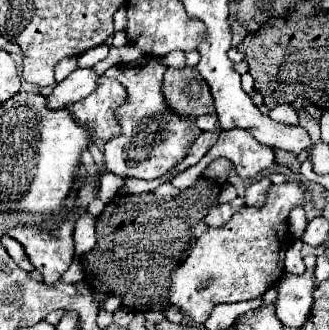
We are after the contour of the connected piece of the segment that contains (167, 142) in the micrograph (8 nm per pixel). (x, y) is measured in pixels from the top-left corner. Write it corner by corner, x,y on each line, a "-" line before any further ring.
151,56
139,58
129,64
117,64
105,72
107,78
119,80
129,94
129,102
121,106
121,136
109,140
103,148
103,166
107,172
121,178
141,178
155,180
165,176
175,164
179,164
189,146
201,134
197,126
193,126
187,118
177,118
167,106
161,94
165,66

